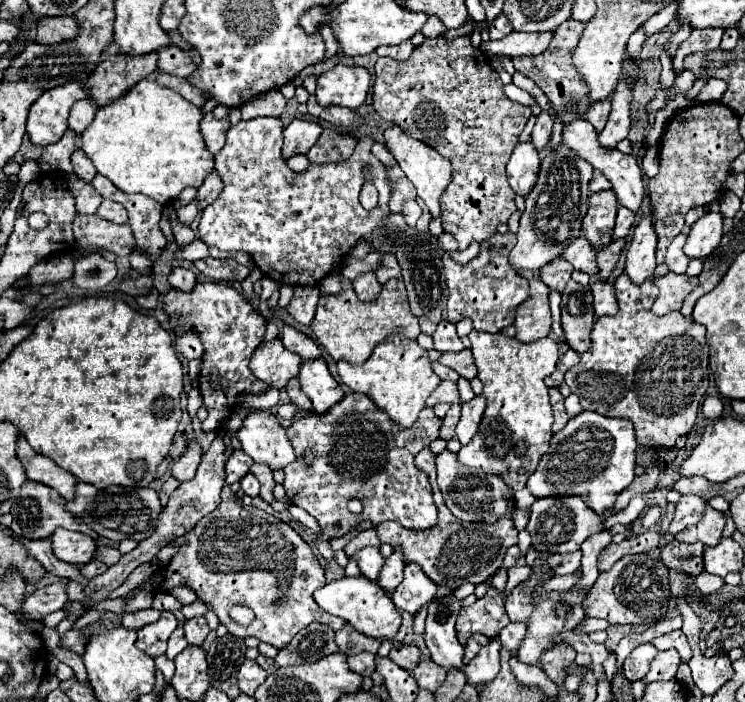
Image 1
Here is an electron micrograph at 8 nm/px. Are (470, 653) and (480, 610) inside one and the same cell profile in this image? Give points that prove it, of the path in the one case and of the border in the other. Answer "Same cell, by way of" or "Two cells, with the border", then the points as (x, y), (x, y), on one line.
Two cells, with the border (464, 647), (466, 645), (466, 642), (468, 641), (468, 638), (470, 638), (472, 634), (485, 634), (486, 636), (489, 636), (491, 639)

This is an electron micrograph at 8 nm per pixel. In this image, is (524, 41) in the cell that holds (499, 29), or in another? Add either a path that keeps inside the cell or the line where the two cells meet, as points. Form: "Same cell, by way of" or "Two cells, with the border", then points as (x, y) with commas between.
Two cells, with the border (490, 40), (501, 40), (502, 38), (504, 38), (504, 36), (507, 36), (508, 34), (510, 34), (510, 32), (513, 31)

